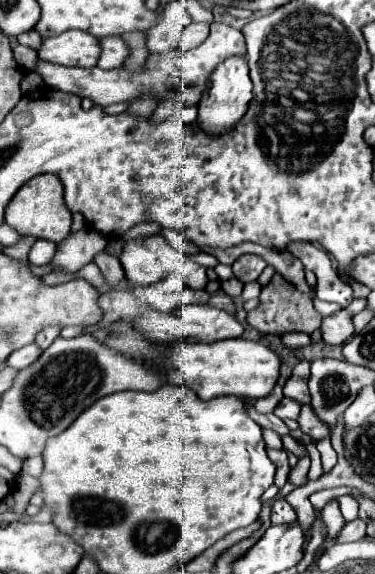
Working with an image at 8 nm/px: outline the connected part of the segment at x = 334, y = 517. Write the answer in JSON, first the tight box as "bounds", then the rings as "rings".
{"bounds":[322,501,346,547],"rings":[[[332,501],[332,503],[326,505],[326,509],[322,511],[322,519],[324,519],[326,525],[328,525],[328,537],[324,539],[324,545],[330,547],[330,545],[334,545],[334,539],[338,537],[340,529],[342,529],[344,523],[346,523],[344,517],[342,517],[342,513],[340,513],[340,509],[338,509],[338,503],[336,503],[336,501]]]}

